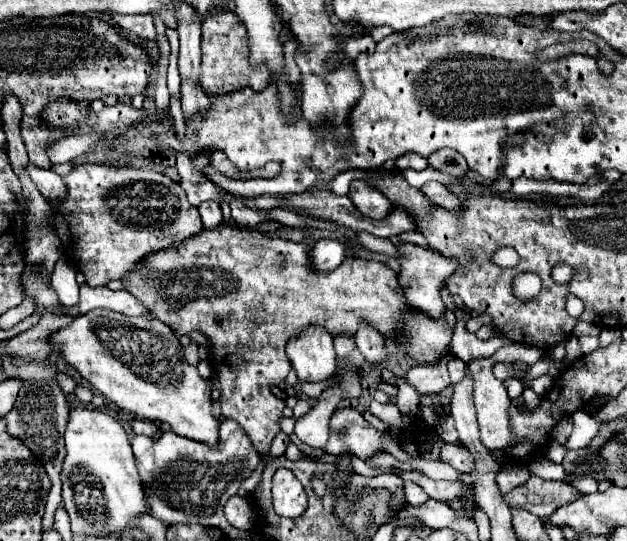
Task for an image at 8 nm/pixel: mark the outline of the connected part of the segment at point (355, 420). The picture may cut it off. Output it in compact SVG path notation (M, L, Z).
M337 408L329 422L329 454L357 452L361 460L381 450L377 432L355 408Z

